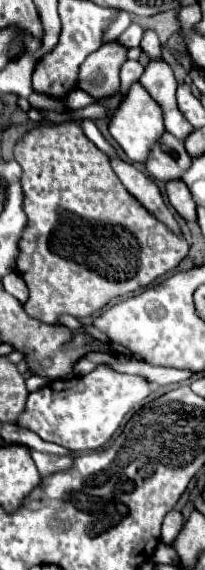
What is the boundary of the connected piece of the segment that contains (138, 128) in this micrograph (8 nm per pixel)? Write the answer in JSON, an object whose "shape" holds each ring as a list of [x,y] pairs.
{"shape":[[[134,82],[134,86],[130,86],[128,94],[122,98],[120,106],[114,110],[114,114],[110,116],[108,122],[108,130],[114,136],[114,140],[120,144],[120,148],[128,154],[128,158],[132,162],[142,164],[146,160],[146,154],[150,150],[150,146],[158,140],[158,132],[164,132],[164,124],[162,124],[162,108],[154,102],[154,98],[142,88],[142,84]]]}

